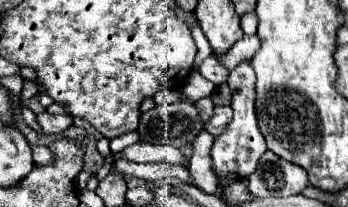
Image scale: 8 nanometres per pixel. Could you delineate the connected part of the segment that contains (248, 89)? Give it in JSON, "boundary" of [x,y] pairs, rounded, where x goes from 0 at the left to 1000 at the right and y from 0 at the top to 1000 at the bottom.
{"boundary":[[[693,304],[681,333],[670,333],[658,353],[658,420],[664,420],[664,449],[670,449],[670,478],[664,478],[664,527],[675,536],[664,594],[652,604],[652,623],[641,633],[641,652],[629,652],[612,691],[612,720],[606,720],[606,758],[612,758],[612,826],[618,836],[681,836],[681,845],[698,845],[698,855],[716,855],[727,836],[727,816],[739,807],[739,778],[744,758],[767,729],[761,710],[761,671],[744,633],[744,604],[739,604],[739,575],[733,575],[733,353],[721,333],[716,304]]]}

